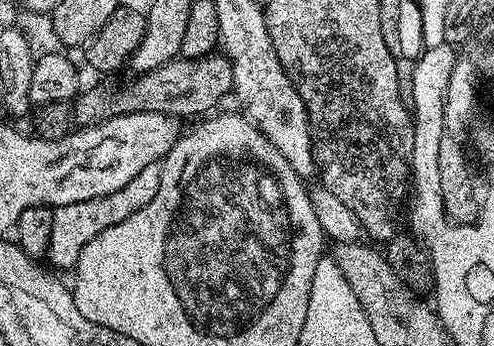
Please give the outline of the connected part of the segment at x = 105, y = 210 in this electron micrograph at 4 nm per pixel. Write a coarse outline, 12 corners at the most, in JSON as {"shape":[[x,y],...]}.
{"shape":[[159,163],[122,190],[55,209],[46,253],[75,269],[86,242],[158,194]]}

